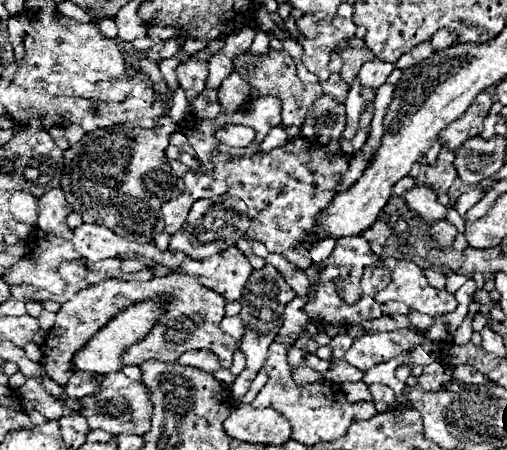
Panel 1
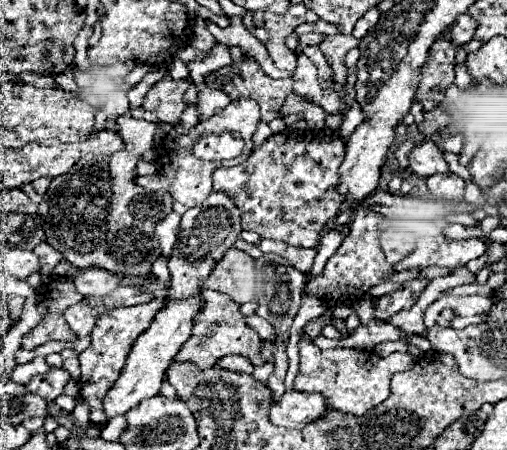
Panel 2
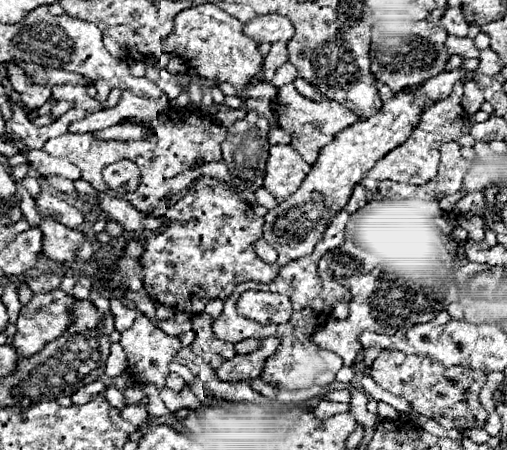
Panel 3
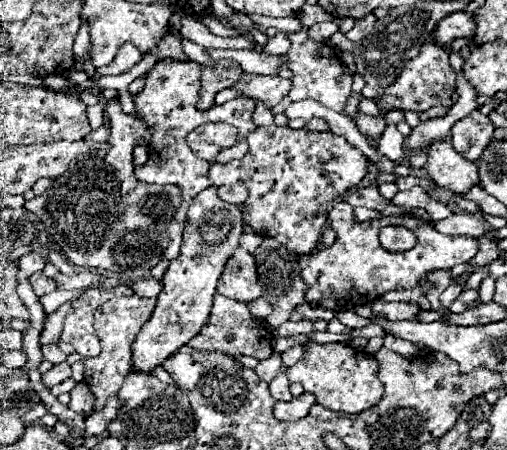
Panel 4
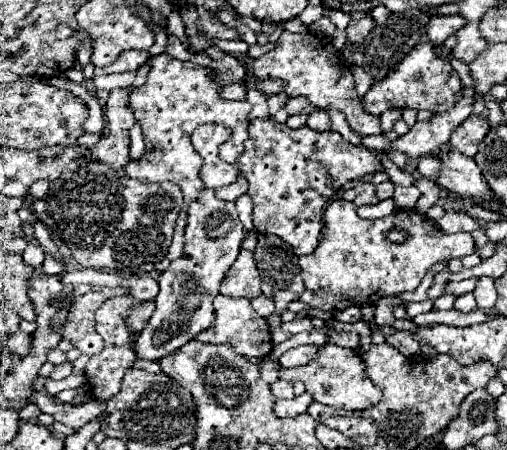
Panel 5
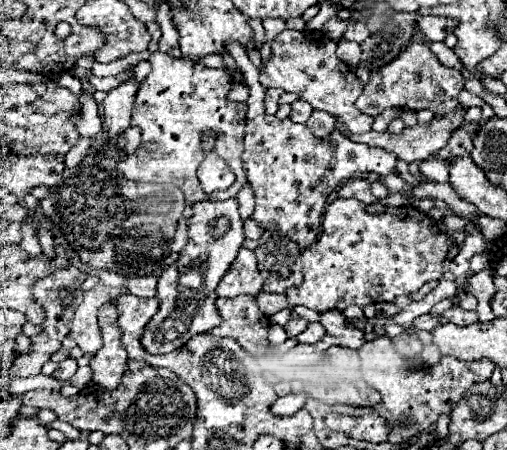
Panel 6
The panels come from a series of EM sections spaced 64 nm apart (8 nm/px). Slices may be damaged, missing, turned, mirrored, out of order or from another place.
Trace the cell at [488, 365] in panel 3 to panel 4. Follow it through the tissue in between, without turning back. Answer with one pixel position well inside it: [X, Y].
[8, 170]

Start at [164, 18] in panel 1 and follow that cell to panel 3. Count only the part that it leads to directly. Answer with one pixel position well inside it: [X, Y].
[294, 435]

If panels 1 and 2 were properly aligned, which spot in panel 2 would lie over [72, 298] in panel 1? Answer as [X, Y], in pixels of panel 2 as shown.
[90, 342]

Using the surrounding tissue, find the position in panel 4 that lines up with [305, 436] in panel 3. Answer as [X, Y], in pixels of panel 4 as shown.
[137, 31]

